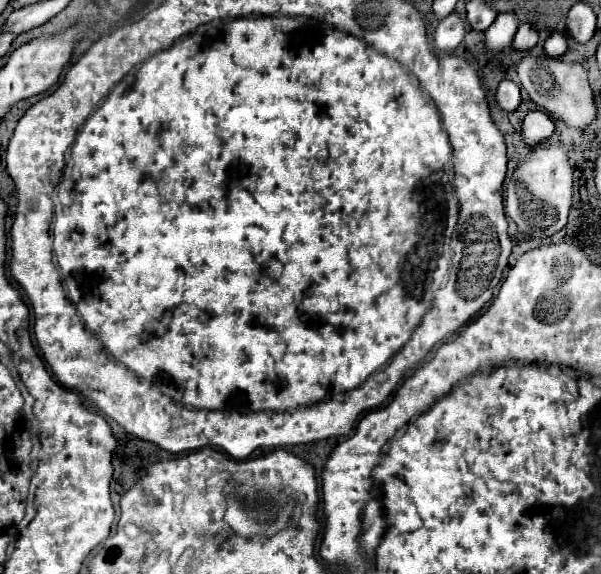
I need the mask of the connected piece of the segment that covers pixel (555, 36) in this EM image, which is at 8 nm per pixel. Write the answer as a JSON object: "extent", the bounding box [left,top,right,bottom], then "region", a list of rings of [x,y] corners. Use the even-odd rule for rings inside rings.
{"extent":[543,31,567,57],"region":[[[553,31],[553,33],[547,37],[547,41],[545,41],[545,45],[543,45],[543,51],[545,51],[545,55],[549,55],[549,57],[559,57],[559,55],[563,55],[563,53],[567,51],[567,37],[565,37],[565,33]]]}

